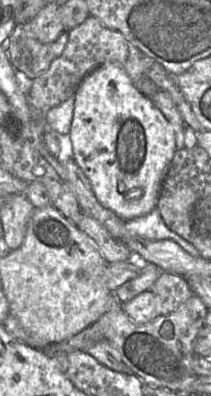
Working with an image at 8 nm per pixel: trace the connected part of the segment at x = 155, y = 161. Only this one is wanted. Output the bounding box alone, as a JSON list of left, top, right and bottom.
[63,62,177,221]

